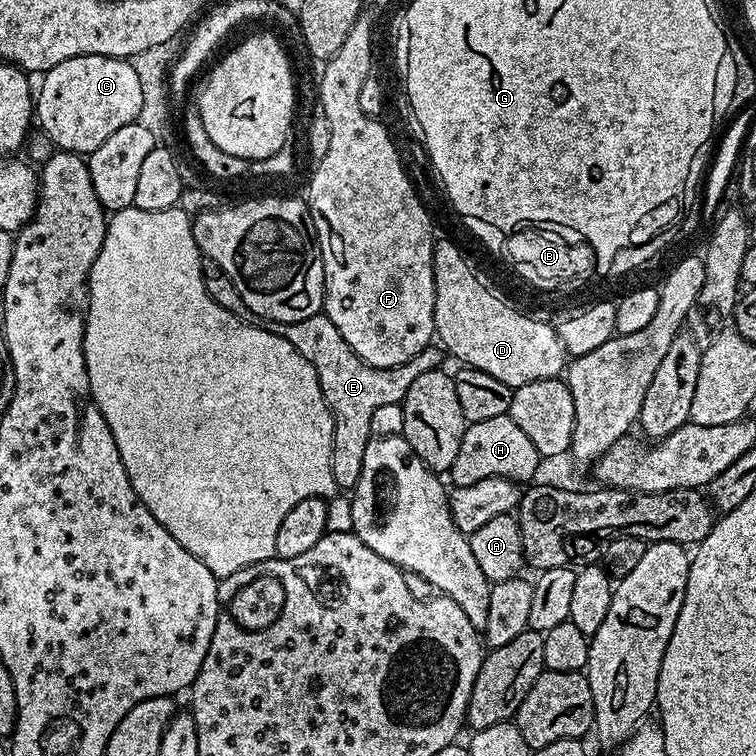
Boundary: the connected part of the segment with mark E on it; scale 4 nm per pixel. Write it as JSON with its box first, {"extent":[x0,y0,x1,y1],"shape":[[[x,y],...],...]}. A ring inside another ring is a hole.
{"extent":[262,314,441,490],"shape":[[[323,314],[302,318],[302,322],[293,324],[279,324],[273,320],[266,320],[262,326],[274,334],[285,336],[290,346],[294,346],[294,350],[298,350],[298,354],[302,354],[302,358],[306,358],[306,362],[314,366],[318,382],[322,386],[324,401],[332,411],[334,422],[330,474],[334,474],[337,489],[352,490],[362,473],[362,460],[372,436],[370,418],[373,417],[374,410],[377,410],[378,406],[401,403],[406,398],[406,390],[410,390],[414,378],[437,371],[441,367],[441,349],[429,346],[414,354],[410,362],[402,362],[402,366],[375,368],[362,362],[362,358],[358,358],[358,354],[354,354],[354,350],[346,346],[346,338],[338,334],[338,326],[334,326],[334,322],[330,322],[330,318]]]}

